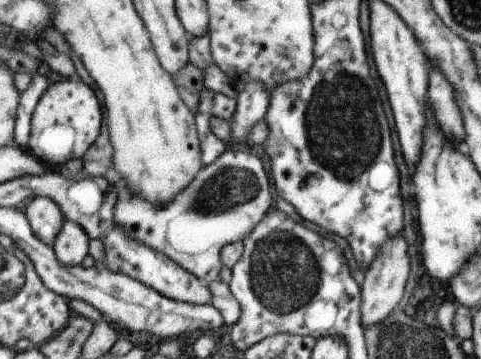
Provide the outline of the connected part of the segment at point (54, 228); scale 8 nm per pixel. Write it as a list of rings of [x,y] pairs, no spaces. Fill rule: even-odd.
[[[36,196],[30,200],[26,215],[36,236],[52,247],[66,219],[58,202],[48,196]]]

